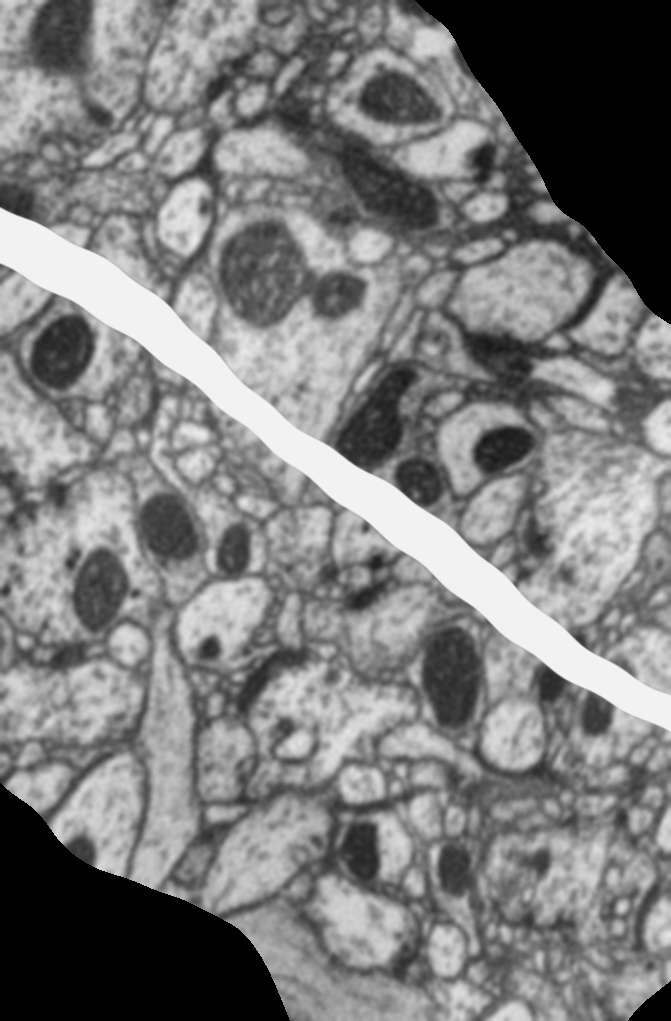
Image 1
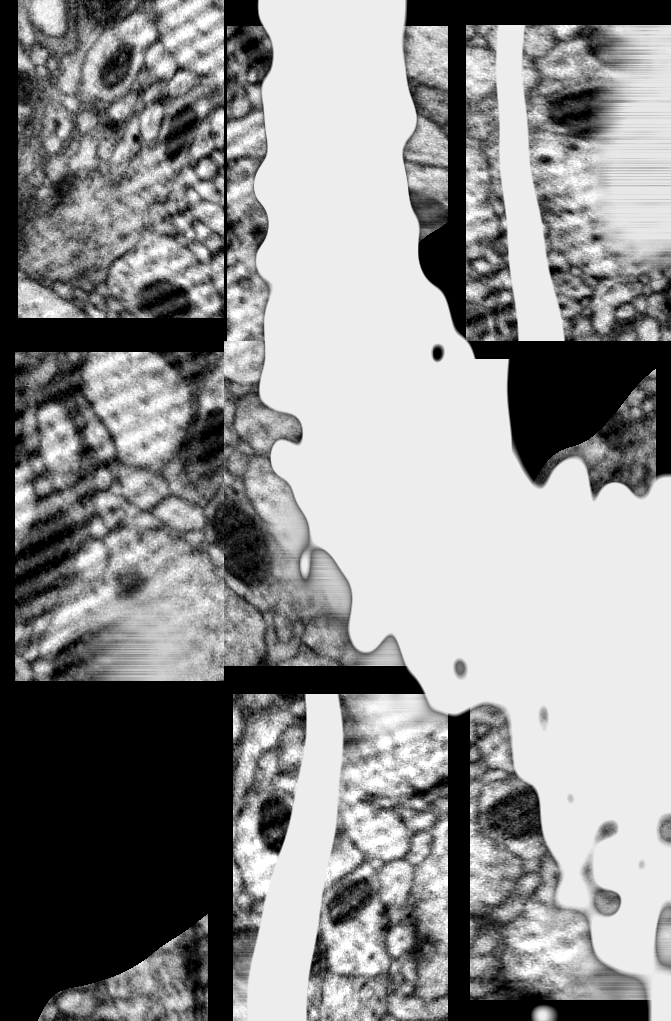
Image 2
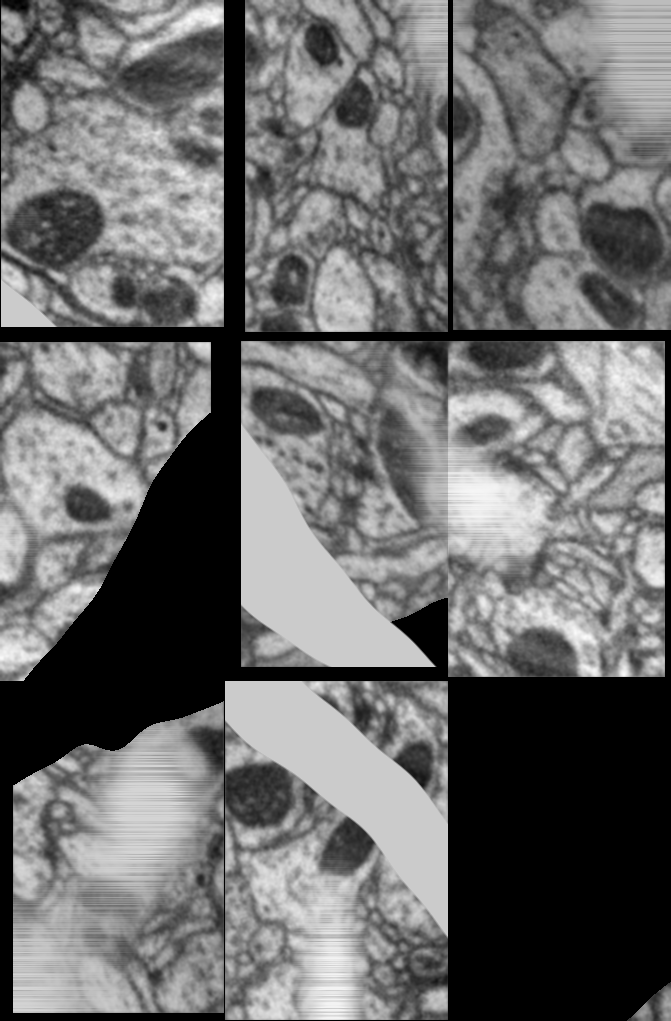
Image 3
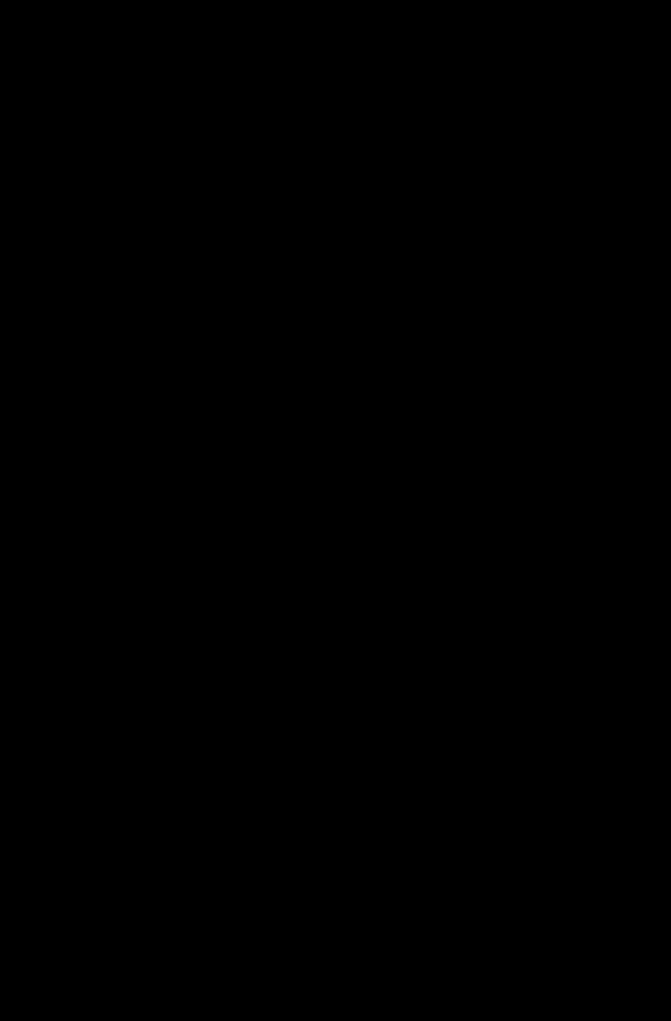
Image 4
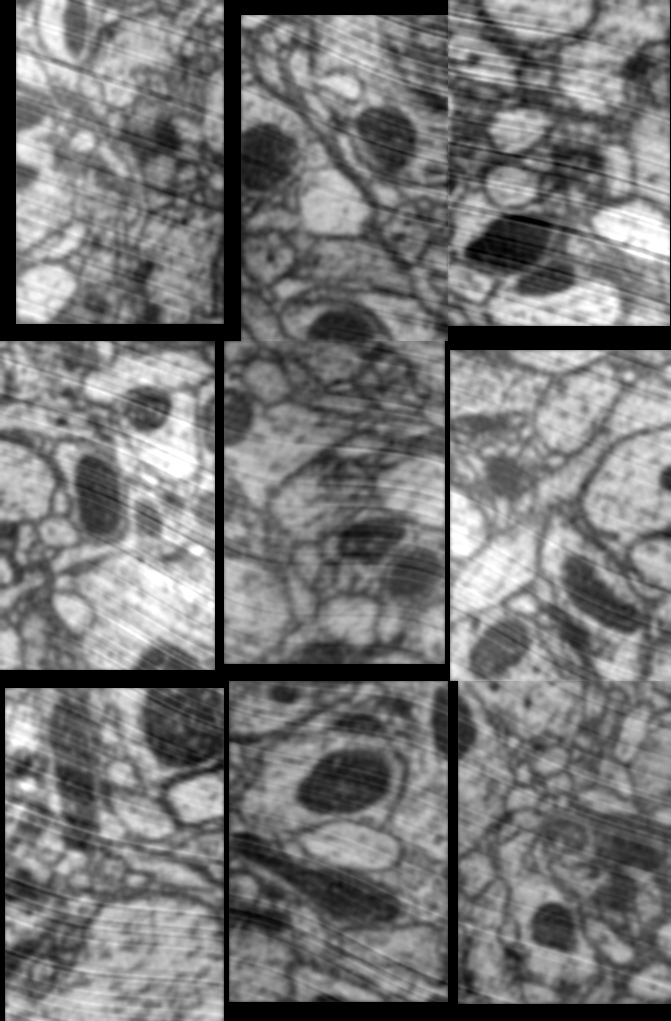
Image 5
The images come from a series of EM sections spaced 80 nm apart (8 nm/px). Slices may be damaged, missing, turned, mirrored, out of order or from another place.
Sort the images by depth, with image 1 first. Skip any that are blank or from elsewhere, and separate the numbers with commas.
1, 2, 5, 3

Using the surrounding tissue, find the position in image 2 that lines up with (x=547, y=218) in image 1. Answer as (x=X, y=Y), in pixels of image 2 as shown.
(x=70, y=378)

